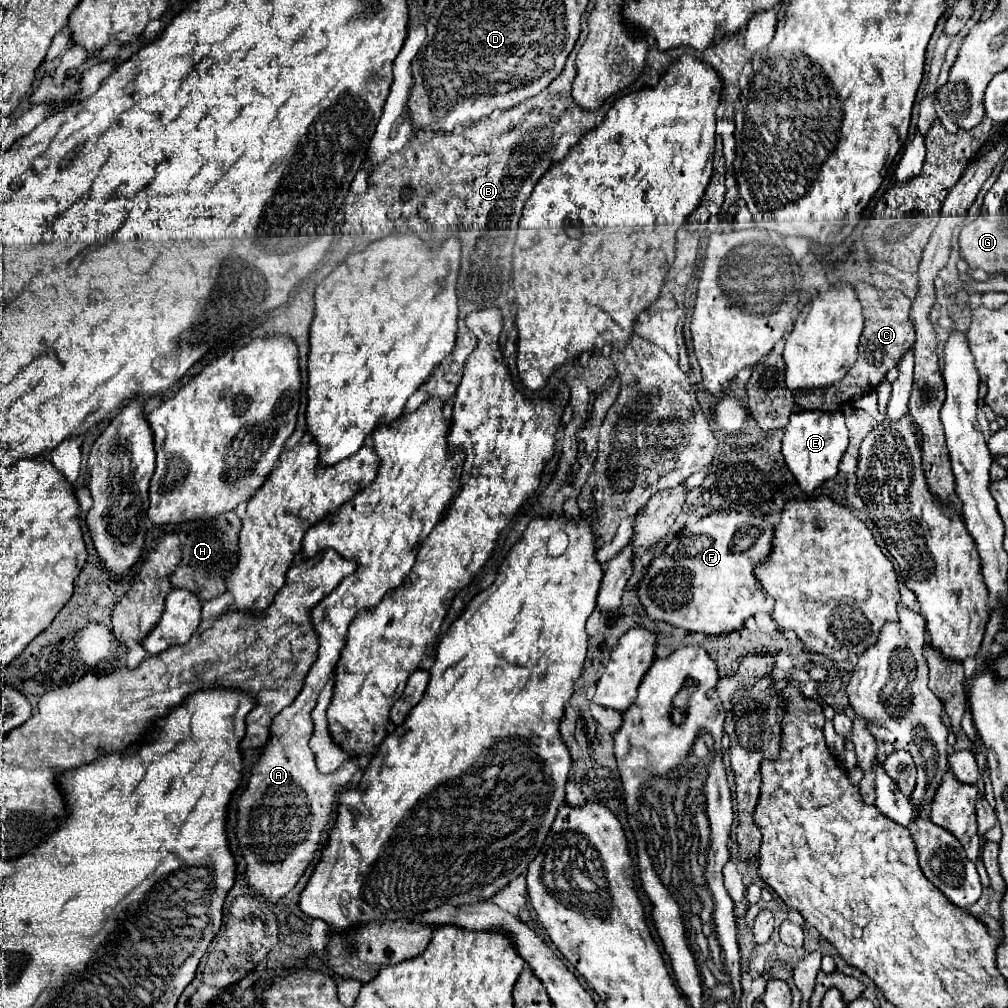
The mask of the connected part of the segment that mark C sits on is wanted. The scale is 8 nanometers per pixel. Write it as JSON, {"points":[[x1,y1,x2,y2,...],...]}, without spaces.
{"points":[[858,284,856,294,864,308,864,332,858,346,858,360,848,370,848,376,840,384,820,388,820,392,792,392,800,408,808,410,838,410,838,404,850,402,852,398,874,392,874,388,886,378,888,370,896,368,908,348,914,344,914,326,910,322,910,298,900,290,878,290,868,284]]}

